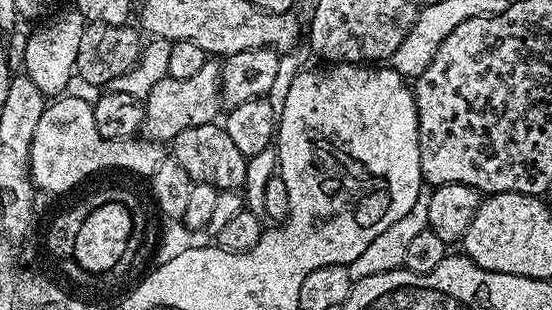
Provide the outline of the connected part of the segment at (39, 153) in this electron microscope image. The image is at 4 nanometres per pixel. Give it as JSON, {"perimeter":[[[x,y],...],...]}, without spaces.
{"perimeter":[[[59,96],[46,106],[36,123],[32,135],[29,161],[32,178],[39,190],[64,193],[82,182],[88,175],[104,169],[124,169],[142,175],[146,179],[156,171],[160,161],[168,158],[167,148],[152,139],[108,139],[101,137],[96,128],[93,104],[72,96]]]}

